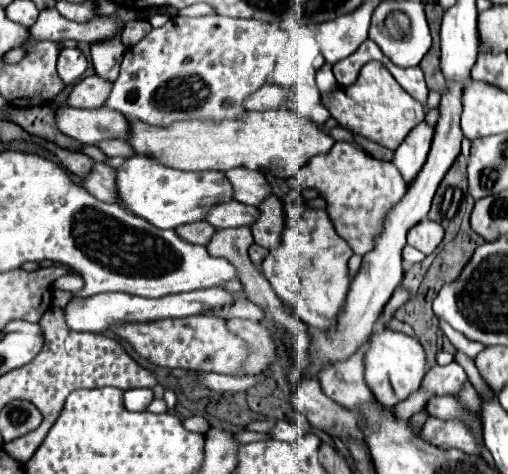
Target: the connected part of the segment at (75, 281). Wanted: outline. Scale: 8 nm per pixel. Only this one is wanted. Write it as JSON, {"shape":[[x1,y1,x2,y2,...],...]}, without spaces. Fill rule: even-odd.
{"shape":[[70,274,70,276,62,276,62,278,58,278,58,280,54,282,54,286,56,286,58,290,66,290,66,292,76,294,76,292,82,290,84,280,82,280,78,274]]}

